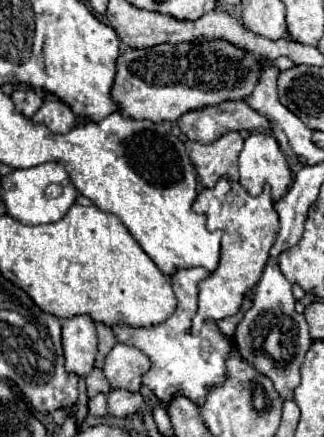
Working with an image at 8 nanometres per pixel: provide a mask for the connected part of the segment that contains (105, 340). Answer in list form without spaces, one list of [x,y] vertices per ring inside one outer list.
[[[101,323],[97,325],[97,335],[99,335],[99,353],[97,353],[95,365],[97,365],[97,369],[101,369],[107,353],[109,353],[109,351],[113,349],[113,345],[115,345],[115,337],[113,337],[113,331],[111,331],[109,327],[101,325]]]

